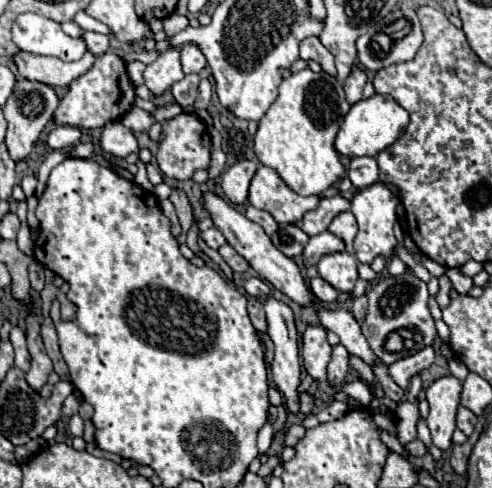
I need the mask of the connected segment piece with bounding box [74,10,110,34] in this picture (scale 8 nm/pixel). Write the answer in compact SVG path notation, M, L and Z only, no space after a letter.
M80 10L80 12L74 16L74 22L76 22L76 24L82 28L82 30L92 30L92 32L110 34L108 26L106 26L106 24L102 24L102 22L98 22L96 18L88 16L88 14L86 14L86 10Z

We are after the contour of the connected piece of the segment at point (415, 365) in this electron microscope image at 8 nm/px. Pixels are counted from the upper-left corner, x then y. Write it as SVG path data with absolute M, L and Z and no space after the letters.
M426 346L426 348L420 350L418 354L394 362L394 364L390 366L390 376L394 378L394 382L396 382L400 388L406 390L408 384L410 384L410 378L412 378L414 374L430 368L430 366L434 364L434 358L436 358L434 346Z

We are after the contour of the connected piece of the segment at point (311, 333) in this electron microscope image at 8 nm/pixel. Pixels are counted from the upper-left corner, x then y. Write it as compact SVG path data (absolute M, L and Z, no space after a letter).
M308 326L304 332L304 342L302 342L302 358L304 358L304 368L306 372L318 380L326 380L326 366L330 362L332 346L326 340L326 330L318 326Z

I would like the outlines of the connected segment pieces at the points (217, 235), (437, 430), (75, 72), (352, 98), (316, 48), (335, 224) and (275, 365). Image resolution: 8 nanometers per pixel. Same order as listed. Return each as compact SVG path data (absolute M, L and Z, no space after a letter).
M208 228L208 230L204 230L200 236L202 236L204 242L206 242L210 248L214 248L214 250L218 250L220 246L226 244L226 238L224 238L222 232L218 232L216 228Z
M444 376L432 382L426 390L426 400L430 404L428 428L432 432L432 442L440 450L452 446L452 432L456 430L456 408L460 404L462 384L454 376Z
M20 50L18 54L12 56L12 60L22 78L44 82L54 88L56 86L66 88L72 84L72 80L76 80L80 74L92 68L94 54L86 52L78 62L62 62L60 58L54 58L54 56L38 56L38 54Z
M354 68L352 72L350 72L350 76L346 78L346 82L344 82L344 92L346 92L346 100L350 102L350 104L354 104L354 102L358 102L360 98L362 98L362 90L364 90L364 84L366 84L366 72L362 70L362 68Z
M306 38L300 44L300 58L304 60L314 60L322 66L324 72L336 76L336 66L334 66L334 56L322 46L322 42L318 38Z
M342 212L342 214L338 214L338 216L330 222L330 226L328 226L328 232L332 232L334 236L338 236L340 240L344 240L348 252L352 252L352 240L354 240L354 236L356 236L356 230L358 230L358 226L356 226L356 218L354 218L352 212Z
M268 298L264 304L266 310L266 318L268 318L268 334L274 342L274 362L272 362L272 378L276 388L280 390L280 394L286 398L286 408L292 414L300 412L300 402L298 395L298 386L300 386L300 356L298 356L298 334L296 334L296 326L294 326L294 316L292 310L278 302L276 298Z

